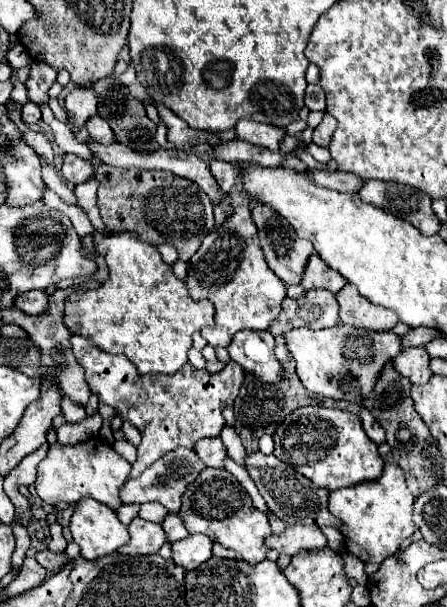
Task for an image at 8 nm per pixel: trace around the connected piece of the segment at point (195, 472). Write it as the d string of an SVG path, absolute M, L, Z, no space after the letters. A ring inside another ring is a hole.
M175 448L171 452L165 454L165 458L161 458L159 462L155 462L153 466L149 466L141 476L127 480L121 488L121 502L159 502L163 504L169 512L179 512L181 508L181 496L185 494L189 480L195 480L207 466L201 462L201 458L197 456L195 450L189 448Z

